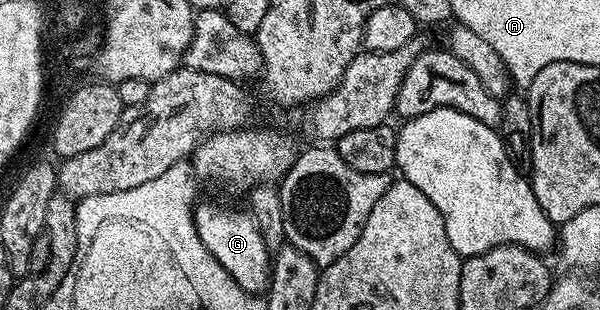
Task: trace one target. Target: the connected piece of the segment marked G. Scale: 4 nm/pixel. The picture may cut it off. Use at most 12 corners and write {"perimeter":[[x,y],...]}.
{"perimeter":[[196,203],[195,229],[237,286],[262,293],[273,256],[251,215]]}

